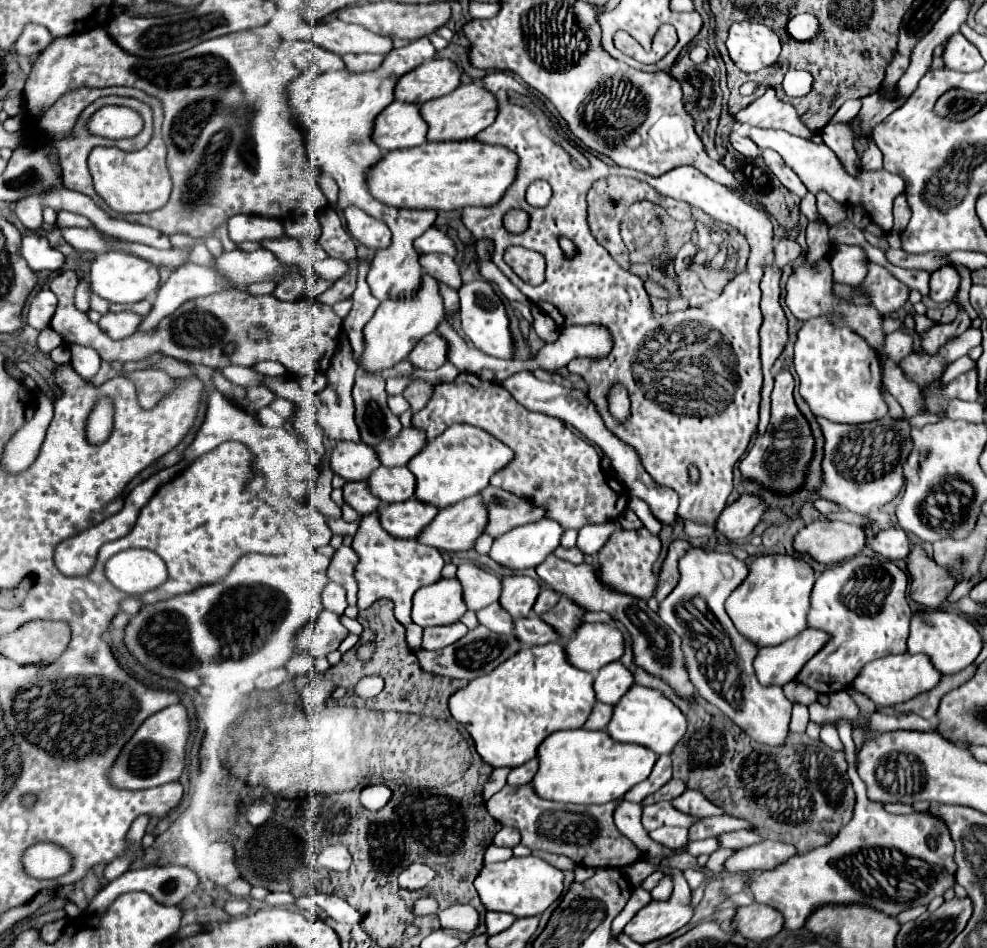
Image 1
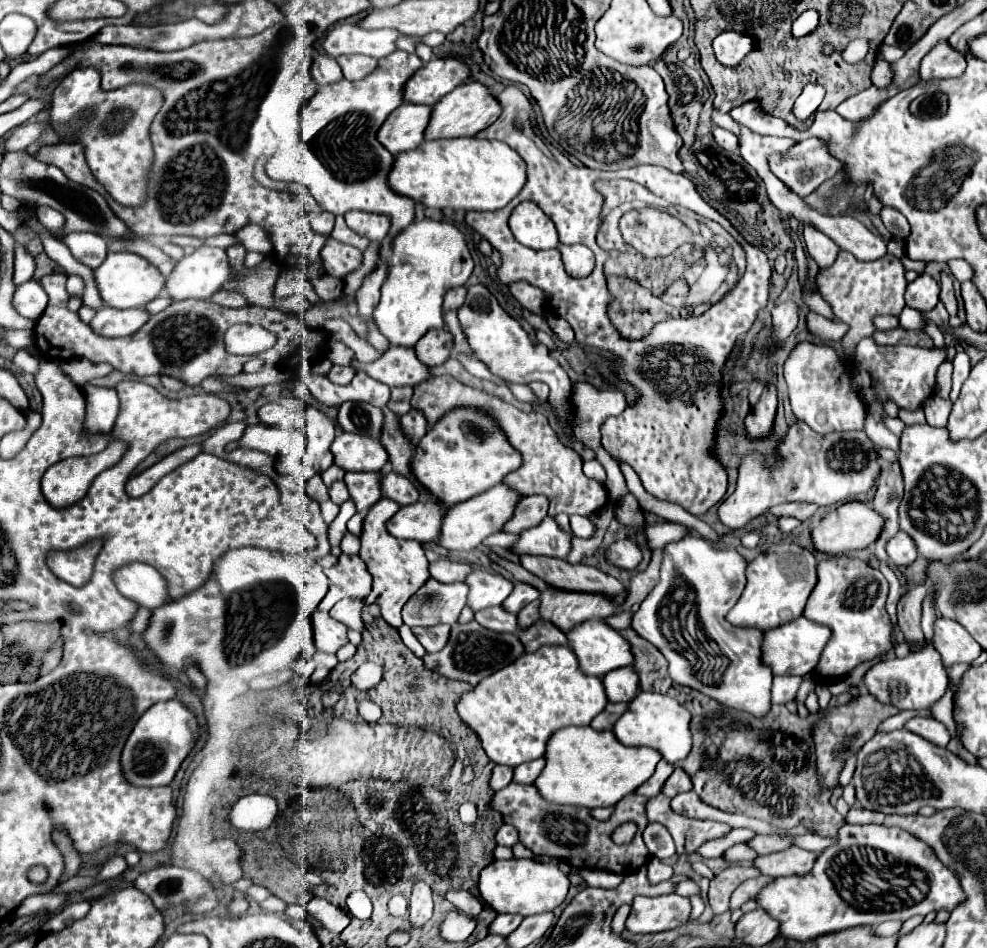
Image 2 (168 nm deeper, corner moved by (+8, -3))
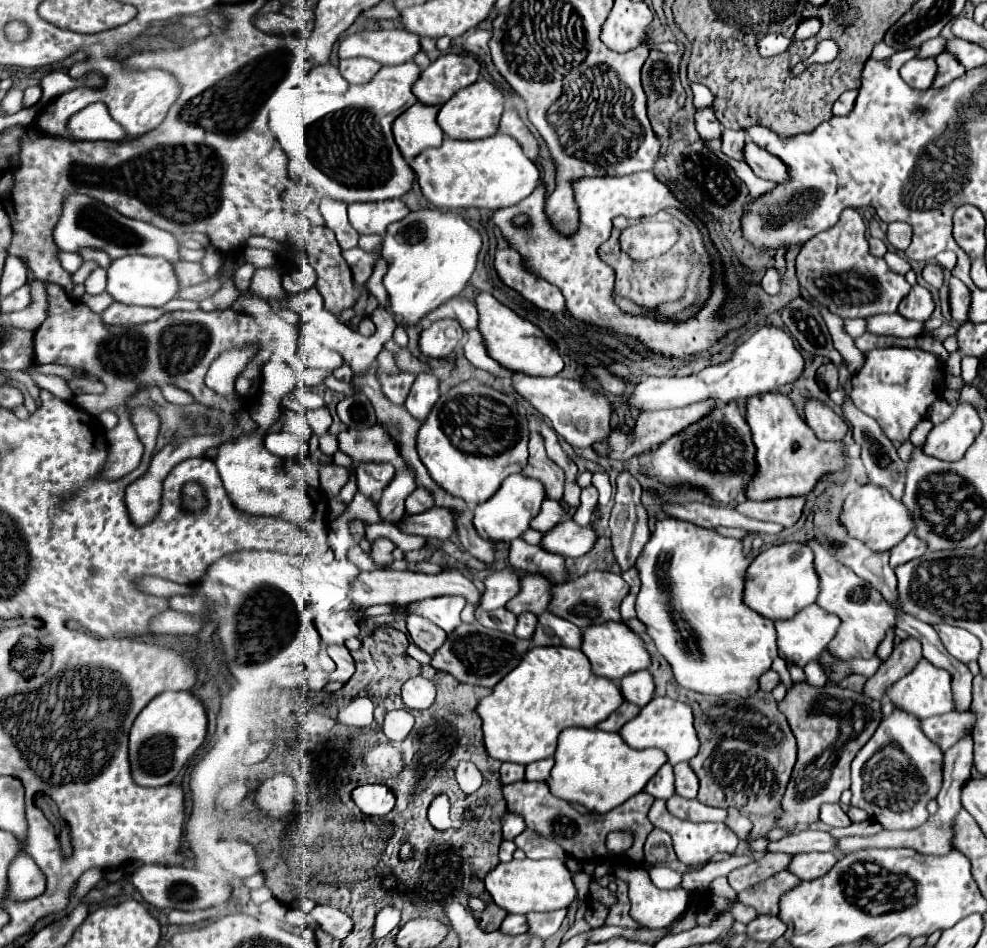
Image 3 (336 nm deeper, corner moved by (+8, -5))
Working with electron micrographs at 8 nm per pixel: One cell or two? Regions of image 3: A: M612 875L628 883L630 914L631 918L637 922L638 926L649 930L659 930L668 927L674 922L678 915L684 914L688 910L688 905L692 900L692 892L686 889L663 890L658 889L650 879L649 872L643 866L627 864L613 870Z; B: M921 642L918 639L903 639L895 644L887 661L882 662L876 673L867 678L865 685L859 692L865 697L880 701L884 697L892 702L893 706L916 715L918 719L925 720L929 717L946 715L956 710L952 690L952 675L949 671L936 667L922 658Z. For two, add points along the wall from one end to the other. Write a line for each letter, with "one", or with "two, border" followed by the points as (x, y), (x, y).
A: one
B: two, border (921, 657), (907, 674), (898, 679), (885, 692), (886, 695)

